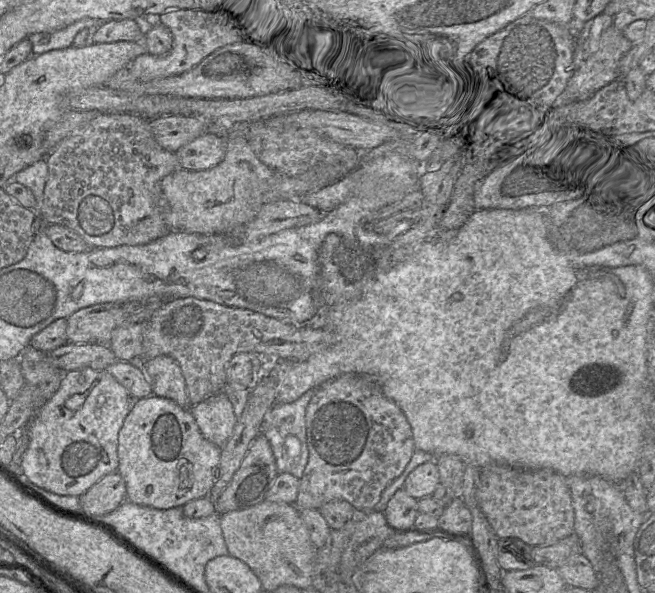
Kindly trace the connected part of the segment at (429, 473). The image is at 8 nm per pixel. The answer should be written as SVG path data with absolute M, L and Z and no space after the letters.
M433 458L416 467L406 478L403 488L412 497L421 499L431 496L440 483L436 459Z

